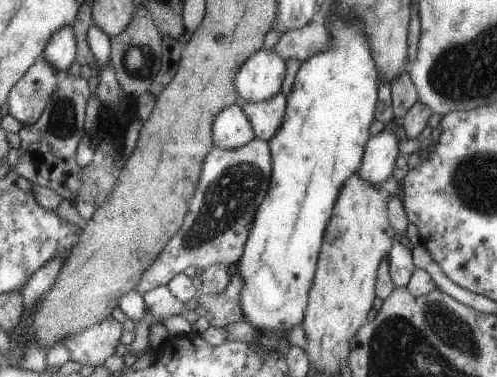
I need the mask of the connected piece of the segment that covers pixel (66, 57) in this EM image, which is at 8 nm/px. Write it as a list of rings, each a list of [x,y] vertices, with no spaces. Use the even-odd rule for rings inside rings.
[[[64,26],[54,32],[43,58],[46,59],[59,73],[65,75],[76,60],[76,34],[72,26]]]

